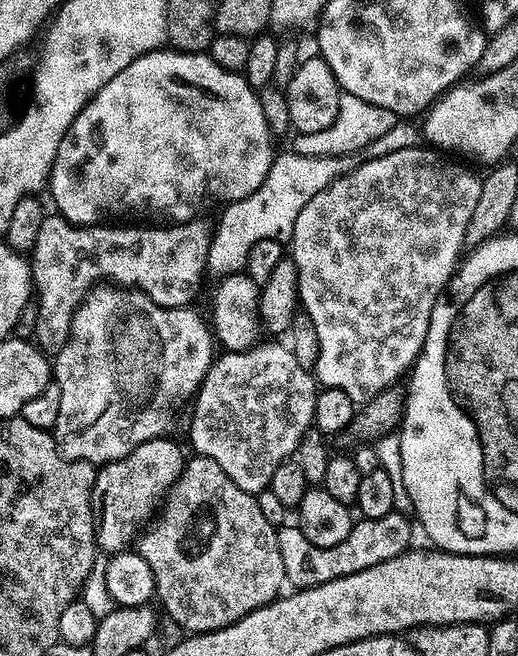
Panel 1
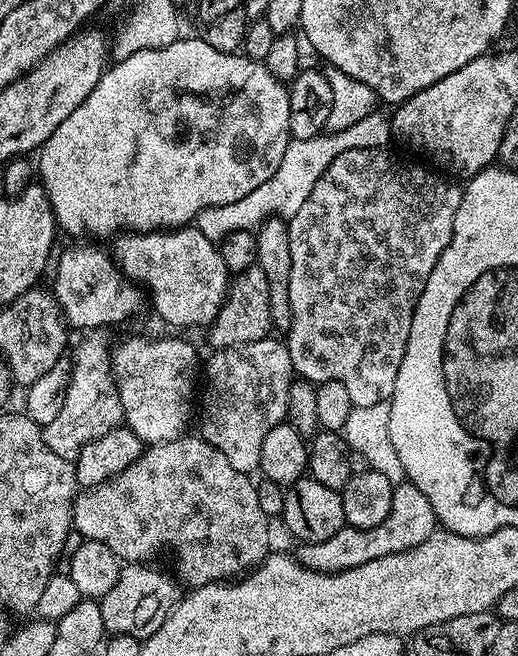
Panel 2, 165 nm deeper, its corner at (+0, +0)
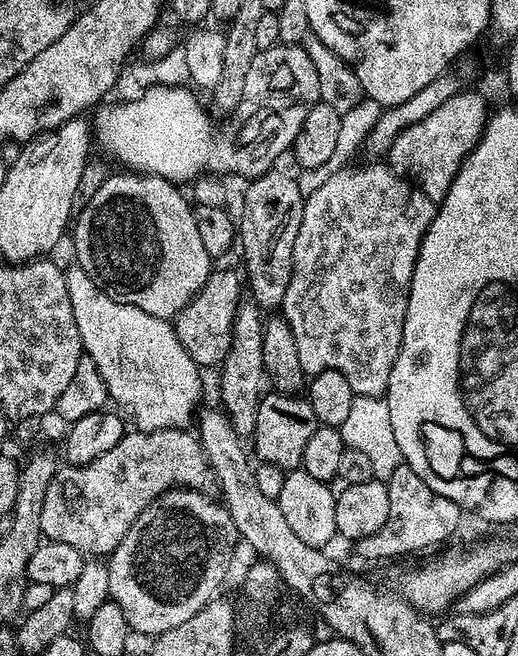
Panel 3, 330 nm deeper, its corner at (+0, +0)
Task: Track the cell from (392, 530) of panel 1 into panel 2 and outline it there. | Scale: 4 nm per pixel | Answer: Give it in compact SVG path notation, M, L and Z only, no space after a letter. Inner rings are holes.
M410 483L395 485L392 489L392 505L390 514L378 526L373 528L350 528L345 526L338 534L326 538L326 542L301 543L300 549L294 552L302 566L315 572L341 572L354 566L366 566L366 562L374 562L374 558L386 558L386 554L398 554L402 550L410 550L418 546L418 542L426 542L430 534L438 531L438 521L434 514L434 506L426 499L426 494L418 490L418 486Z

